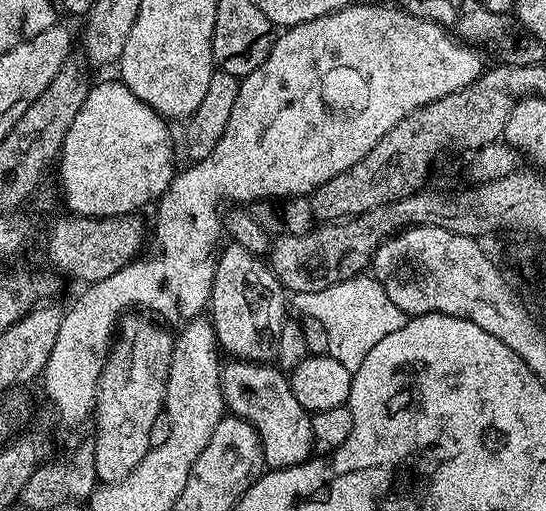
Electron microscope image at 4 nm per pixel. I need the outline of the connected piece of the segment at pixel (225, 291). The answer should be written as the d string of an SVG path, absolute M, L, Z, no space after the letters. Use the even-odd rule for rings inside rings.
M232 242L220 249L213 270L213 285L207 305L218 345L230 357L269 362L277 355L277 339L287 319L287 296L272 268L262 257ZM285 296L286 298L285 298Z

